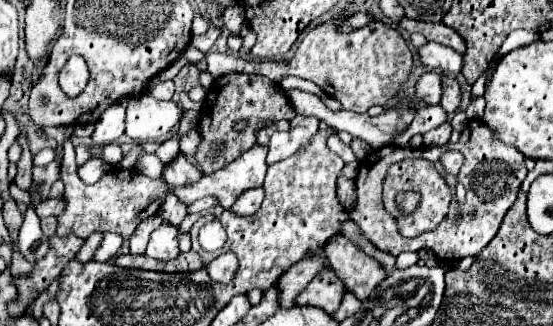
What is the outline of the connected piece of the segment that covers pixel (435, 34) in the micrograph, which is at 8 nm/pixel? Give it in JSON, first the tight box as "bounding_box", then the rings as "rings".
{"bounding_box":[398,16,464,54],"rings":[[[404,16],[398,22],[398,26],[404,28],[404,30],[408,30],[408,32],[420,32],[426,40],[450,46],[452,50],[456,50],[460,54],[464,52],[464,40],[460,38],[460,34],[456,34],[452,28],[444,26],[442,22],[440,24],[428,24],[428,22],[416,22],[416,20],[410,20],[410,18]]]}

